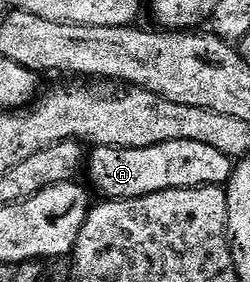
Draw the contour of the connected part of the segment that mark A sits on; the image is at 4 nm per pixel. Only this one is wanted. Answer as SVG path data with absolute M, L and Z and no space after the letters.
M165 141L145 149L95 147L92 152L85 159L86 182L95 195L107 201L136 199L168 189L217 187L226 184L233 170L233 161L225 153L198 141Z

